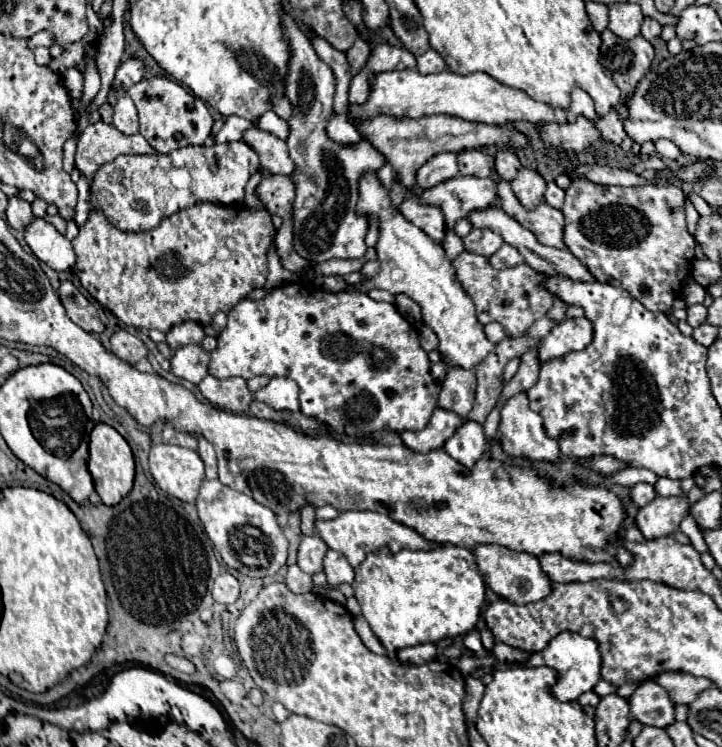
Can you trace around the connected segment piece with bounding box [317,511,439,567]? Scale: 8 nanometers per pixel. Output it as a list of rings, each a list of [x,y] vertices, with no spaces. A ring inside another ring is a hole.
[[[347,511],[347,513],[339,513],[339,517],[333,521],[317,521],[317,533],[327,543],[327,547],[343,553],[353,567],[359,567],[369,553],[375,553],[381,547],[389,547],[391,553],[397,553],[401,549],[429,551],[429,549],[439,547],[439,543],[427,541],[417,531],[375,511]]]

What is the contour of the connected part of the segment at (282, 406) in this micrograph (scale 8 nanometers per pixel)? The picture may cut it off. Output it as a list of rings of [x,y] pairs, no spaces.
[[[273,377],[269,385],[255,393],[255,399],[267,403],[275,411],[299,411],[299,387],[289,377]]]

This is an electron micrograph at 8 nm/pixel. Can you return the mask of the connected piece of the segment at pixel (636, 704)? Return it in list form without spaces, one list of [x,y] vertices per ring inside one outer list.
[[[643,681],[641,685],[637,685],[637,689],[627,701],[629,701],[631,719],[641,721],[643,725],[667,727],[667,723],[675,719],[673,699],[655,681]]]

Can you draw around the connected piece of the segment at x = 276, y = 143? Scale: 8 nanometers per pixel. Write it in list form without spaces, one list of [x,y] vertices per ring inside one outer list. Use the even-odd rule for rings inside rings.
[[[249,129],[245,131],[243,141],[257,151],[261,171],[291,175],[291,171],[295,169],[287,155],[287,143],[283,139],[261,129]]]

